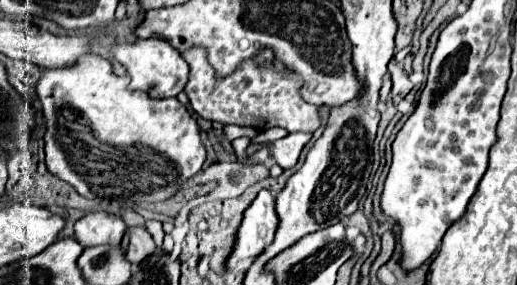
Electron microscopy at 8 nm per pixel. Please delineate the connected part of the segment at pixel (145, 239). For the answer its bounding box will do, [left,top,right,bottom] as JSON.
[127,227,157,265]

